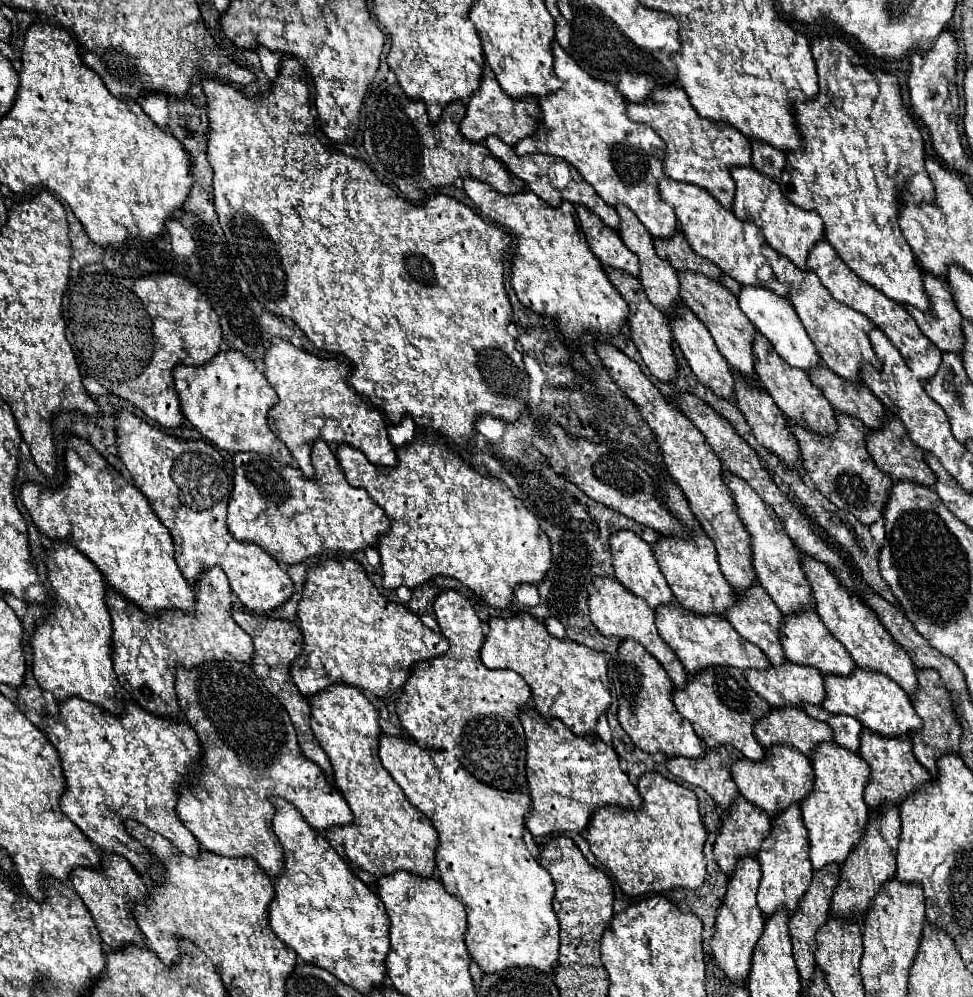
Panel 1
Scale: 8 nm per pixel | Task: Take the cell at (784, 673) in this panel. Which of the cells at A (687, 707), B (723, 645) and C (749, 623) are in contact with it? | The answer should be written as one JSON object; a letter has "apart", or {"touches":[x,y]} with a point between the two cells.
{"A":{"touches":[756,691]},"B":{"touches":[758,670]},"C":{"touches":[780,665]}}

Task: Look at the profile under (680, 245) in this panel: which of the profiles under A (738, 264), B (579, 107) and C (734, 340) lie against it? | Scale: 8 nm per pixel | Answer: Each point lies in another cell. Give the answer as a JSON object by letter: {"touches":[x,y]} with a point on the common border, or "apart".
{"A":{"touches":[698,254]},"B":{"touches":[666,238]},"C":{"touches":[700,274]}}

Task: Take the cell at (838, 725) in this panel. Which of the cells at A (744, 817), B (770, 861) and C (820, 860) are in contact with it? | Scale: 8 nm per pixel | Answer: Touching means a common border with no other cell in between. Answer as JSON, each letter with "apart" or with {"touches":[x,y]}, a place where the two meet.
{"A":"apart","B":"apart","C":{"touches":[844,747]}}

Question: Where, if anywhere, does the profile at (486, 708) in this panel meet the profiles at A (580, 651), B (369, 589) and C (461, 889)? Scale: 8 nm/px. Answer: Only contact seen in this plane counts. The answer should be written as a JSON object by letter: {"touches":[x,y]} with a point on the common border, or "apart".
{"A":{"touches":[505,669]},"B":{"touches":[427,660]},"C":{"touches":[468,771]}}

